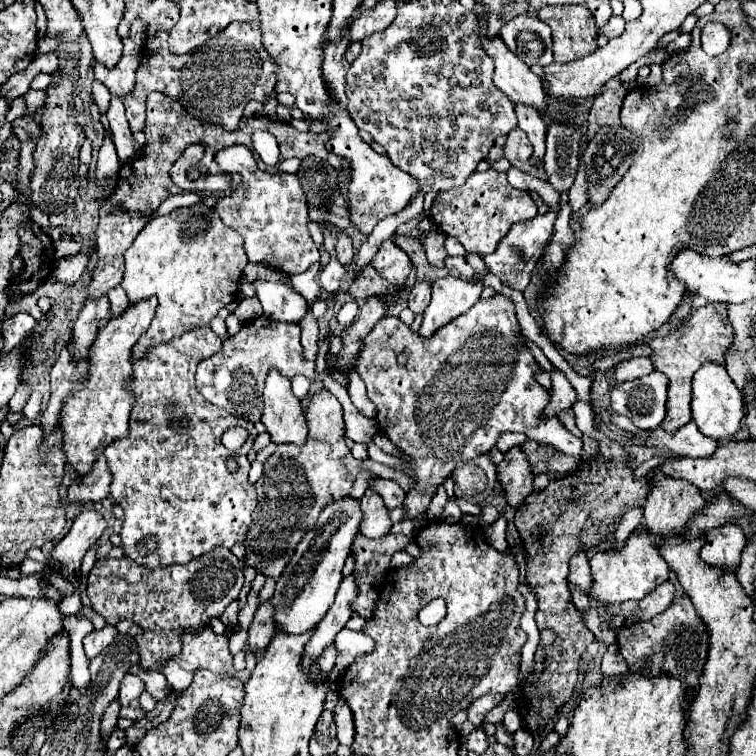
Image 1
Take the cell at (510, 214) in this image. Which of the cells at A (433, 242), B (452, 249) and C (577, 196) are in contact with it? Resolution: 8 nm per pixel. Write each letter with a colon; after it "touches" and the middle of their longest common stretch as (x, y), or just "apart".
A: touches (441, 231)
B: touches (459, 242)
C: apart

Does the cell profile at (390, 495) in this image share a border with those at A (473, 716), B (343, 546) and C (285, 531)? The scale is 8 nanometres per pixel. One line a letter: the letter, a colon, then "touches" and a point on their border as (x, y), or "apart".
A: apart
B: apart
C: touches (393, 481)

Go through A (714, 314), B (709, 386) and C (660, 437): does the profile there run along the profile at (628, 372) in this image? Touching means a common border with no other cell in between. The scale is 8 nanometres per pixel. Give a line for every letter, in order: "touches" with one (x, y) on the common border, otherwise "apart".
A: touches (652, 362)
B: apart
C: apart

